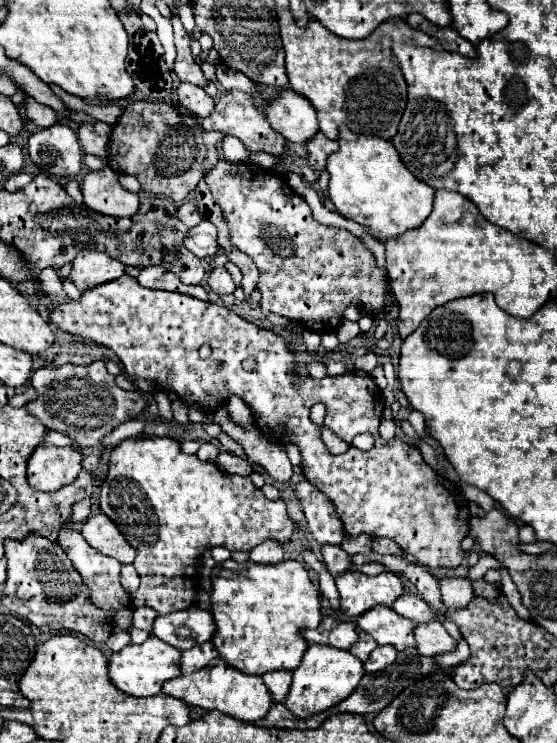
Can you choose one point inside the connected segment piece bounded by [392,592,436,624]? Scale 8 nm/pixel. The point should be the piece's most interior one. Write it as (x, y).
(410, 606)

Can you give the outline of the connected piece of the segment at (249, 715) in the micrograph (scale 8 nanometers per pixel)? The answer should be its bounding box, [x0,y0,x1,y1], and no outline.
[164,658,276,722]

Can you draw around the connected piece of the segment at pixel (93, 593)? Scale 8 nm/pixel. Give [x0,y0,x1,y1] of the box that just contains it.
[58,528,132,612]

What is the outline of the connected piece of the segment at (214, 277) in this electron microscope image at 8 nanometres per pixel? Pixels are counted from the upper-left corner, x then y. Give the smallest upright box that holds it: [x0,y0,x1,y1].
[208,266,236,296]

